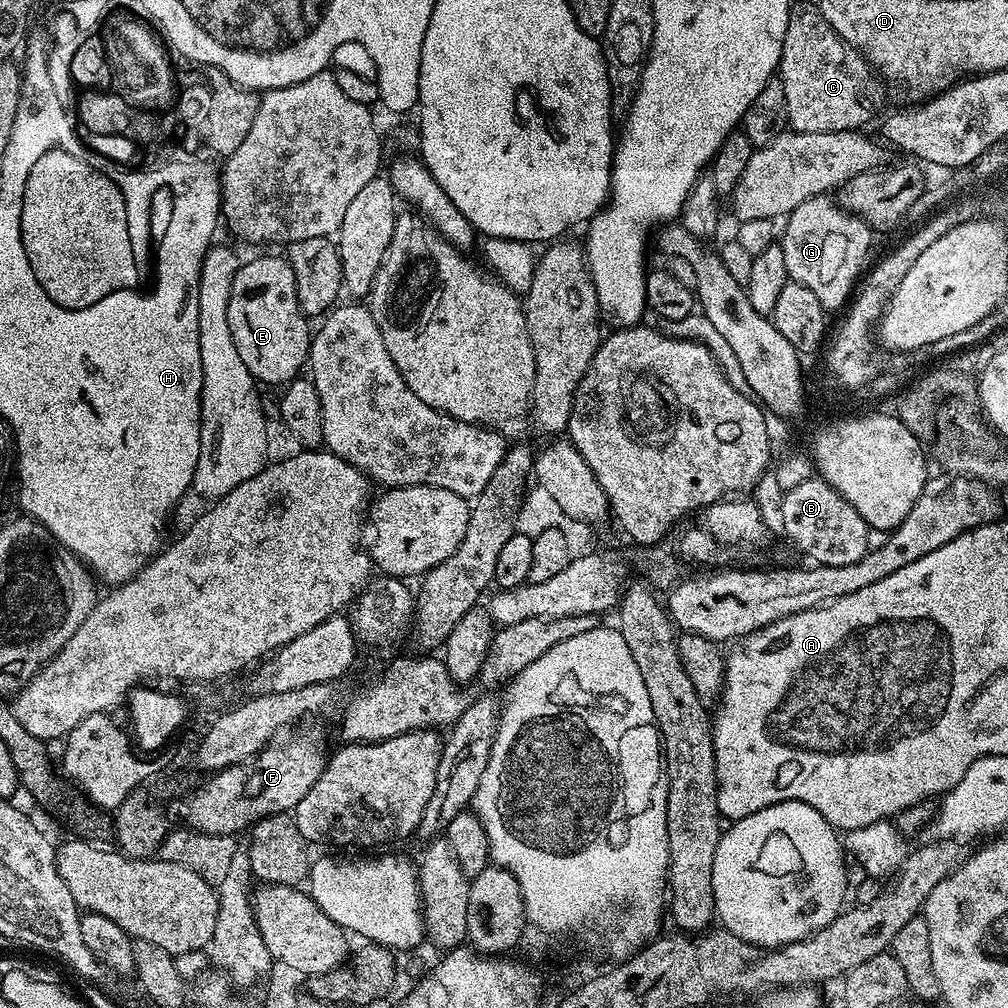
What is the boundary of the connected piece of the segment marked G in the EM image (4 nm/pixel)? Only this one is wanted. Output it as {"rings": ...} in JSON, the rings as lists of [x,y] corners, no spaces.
{"rings":[[[828,194],[811,196],[802,201],[793,212],[788,213],[783,224],[784,240],[781,239],[779,245],[786,254],[789,281],[806,286],[806,290],[811,290],[814,298],[822,302],[824,309],[843,309],[865,271],[864,259],[872,248],[873,229],[865,220],[859,220],[839,207]]]}

